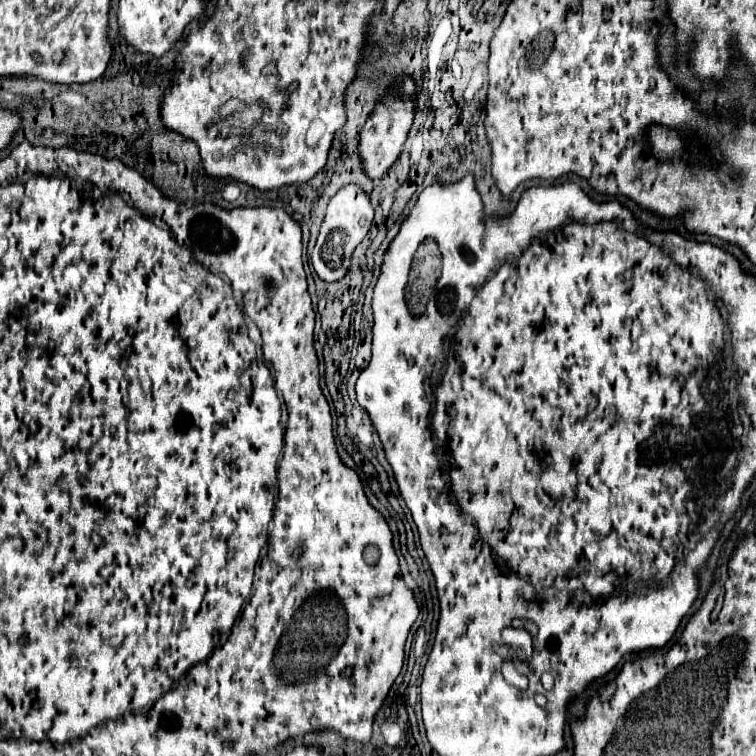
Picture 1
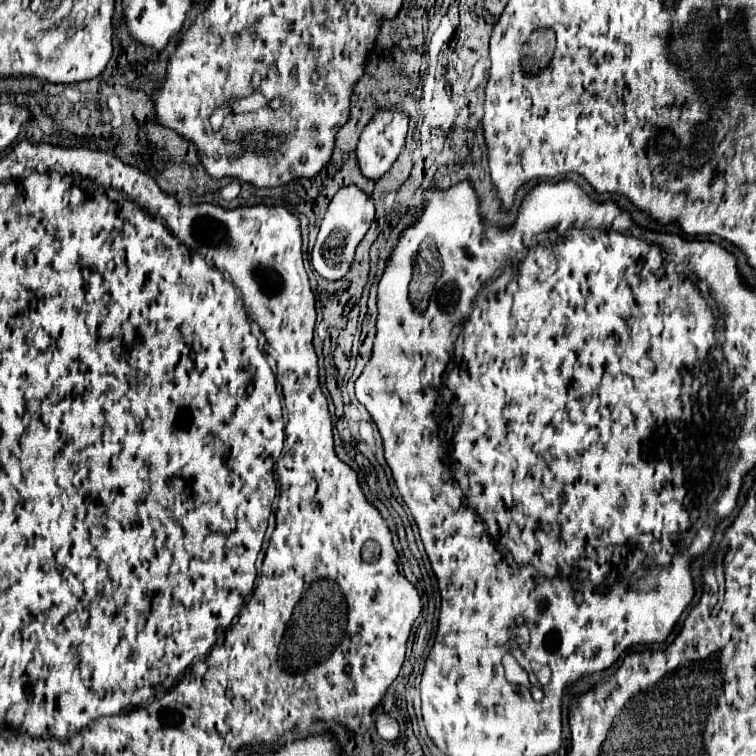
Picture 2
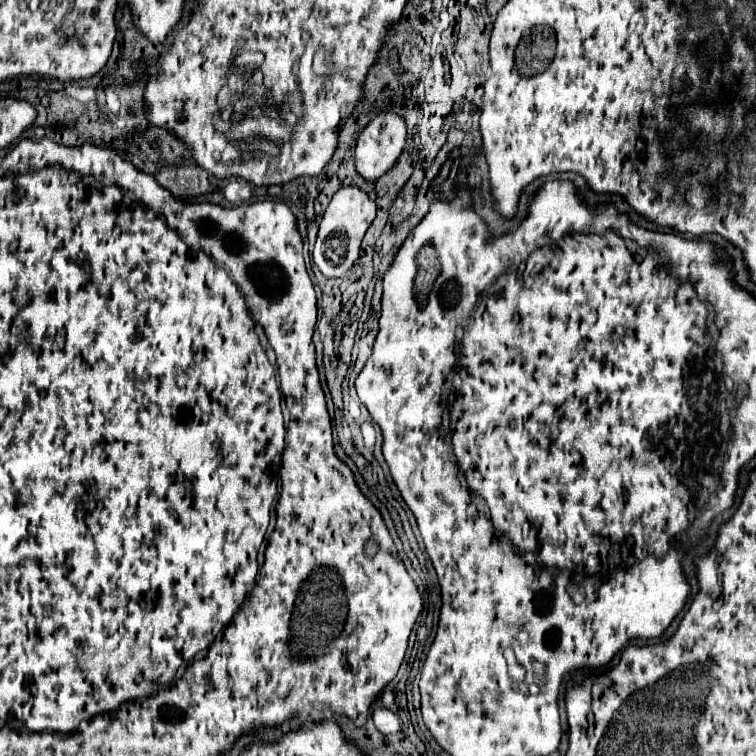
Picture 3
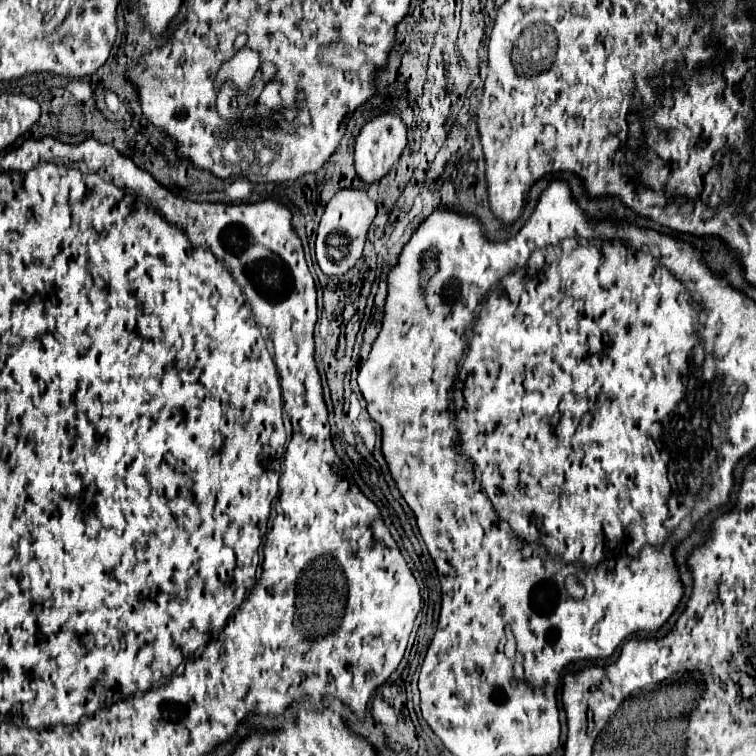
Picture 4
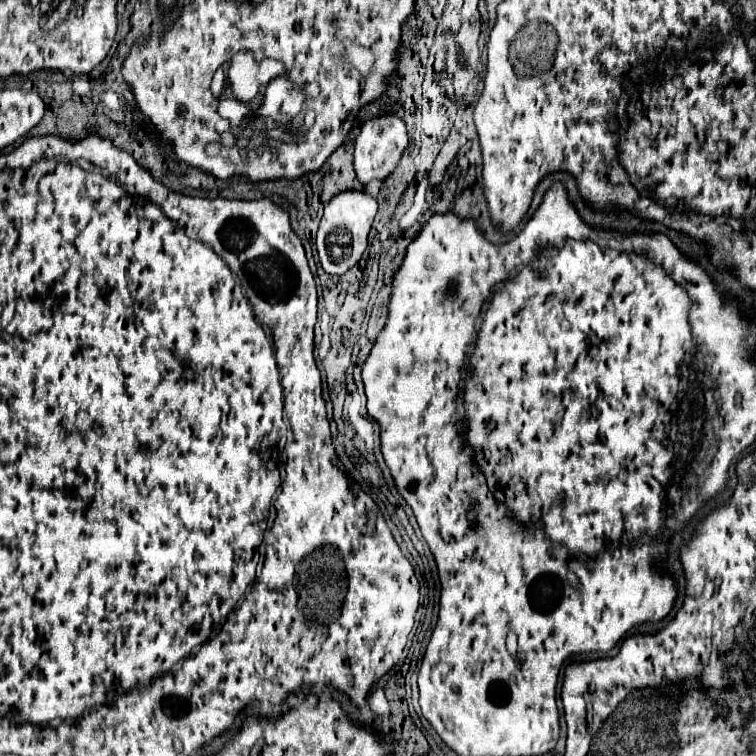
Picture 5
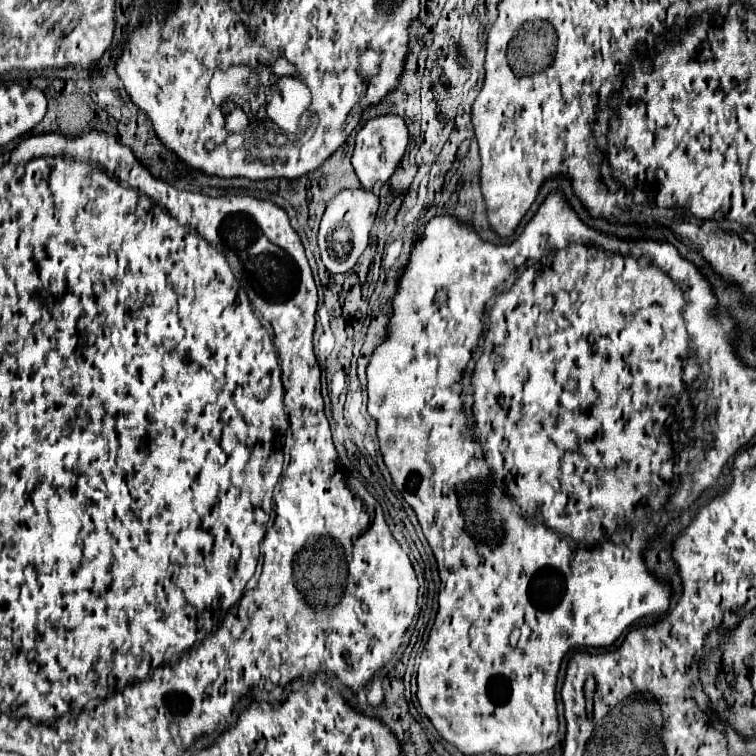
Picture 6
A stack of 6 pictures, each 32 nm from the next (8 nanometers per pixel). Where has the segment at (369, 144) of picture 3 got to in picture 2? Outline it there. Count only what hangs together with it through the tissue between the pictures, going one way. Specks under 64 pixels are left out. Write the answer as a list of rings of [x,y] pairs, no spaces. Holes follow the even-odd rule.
[[[378,108],[374,112],[374,116],[370,118],[370,122],[364,126],[364,130],[360,134],[358,148],[356,148],[358,162],[360,162],[360,170],[362,170],[362,174],[366,178],[378,180],[378,178],[382,178],[382,174],[386,174],[390,170],[390,166],[396,162],[398,154],[404,148],[406,134],[408,134],[408,126],[410,126],[410,114],[406,110]]]

